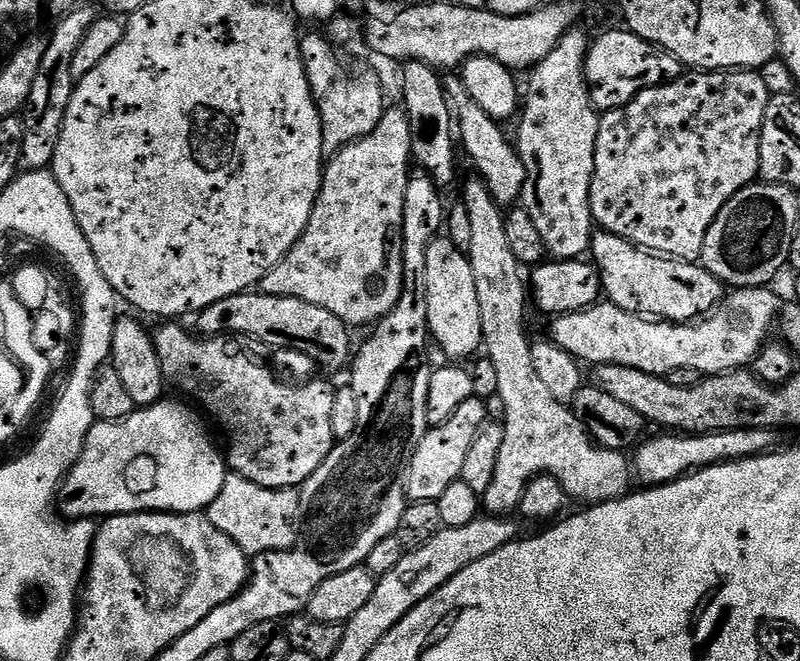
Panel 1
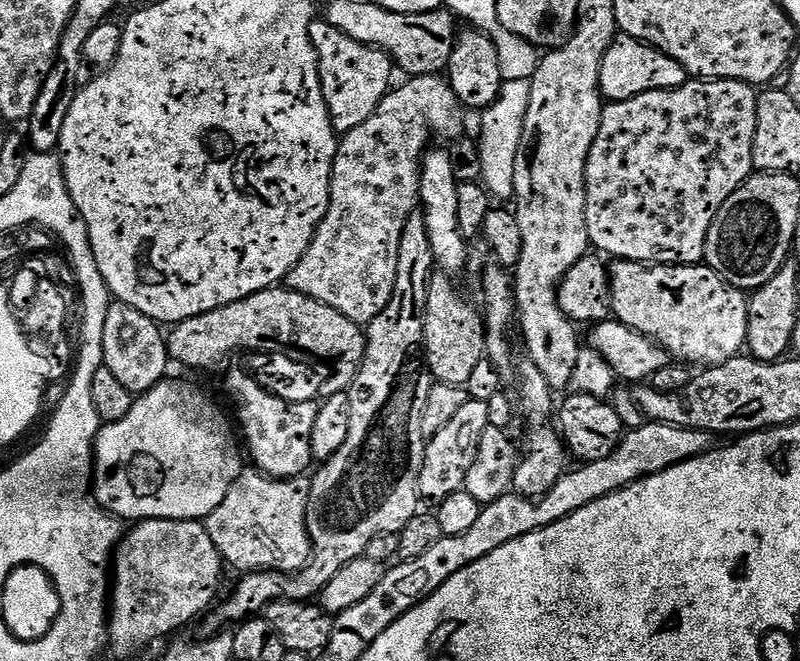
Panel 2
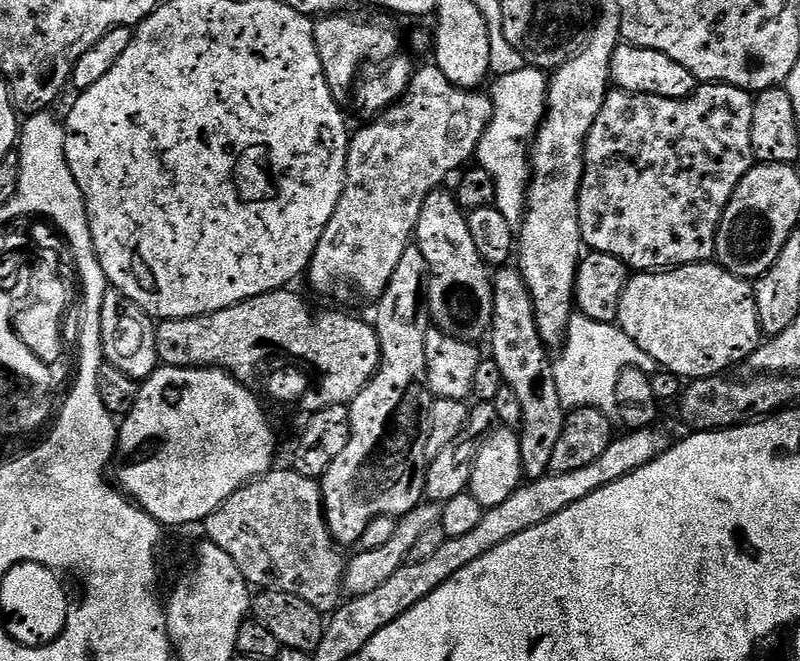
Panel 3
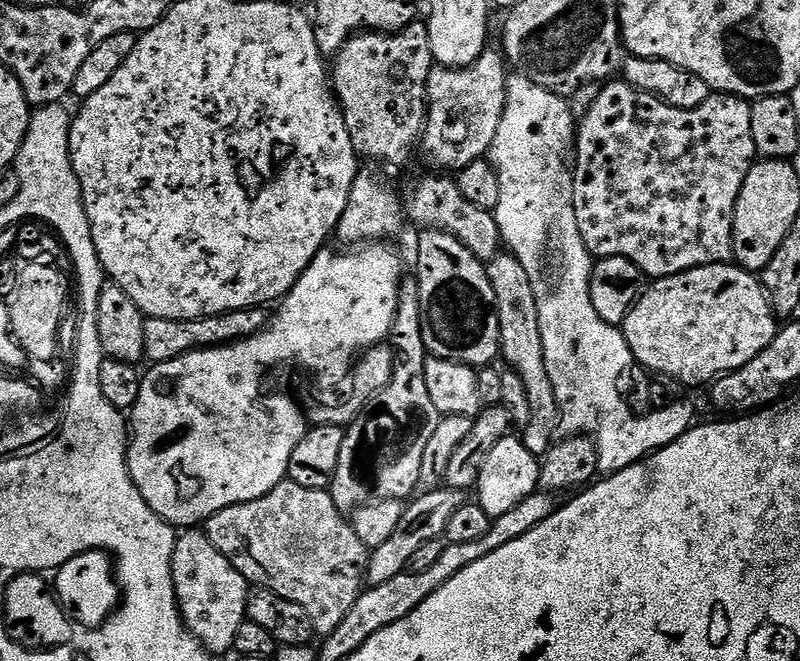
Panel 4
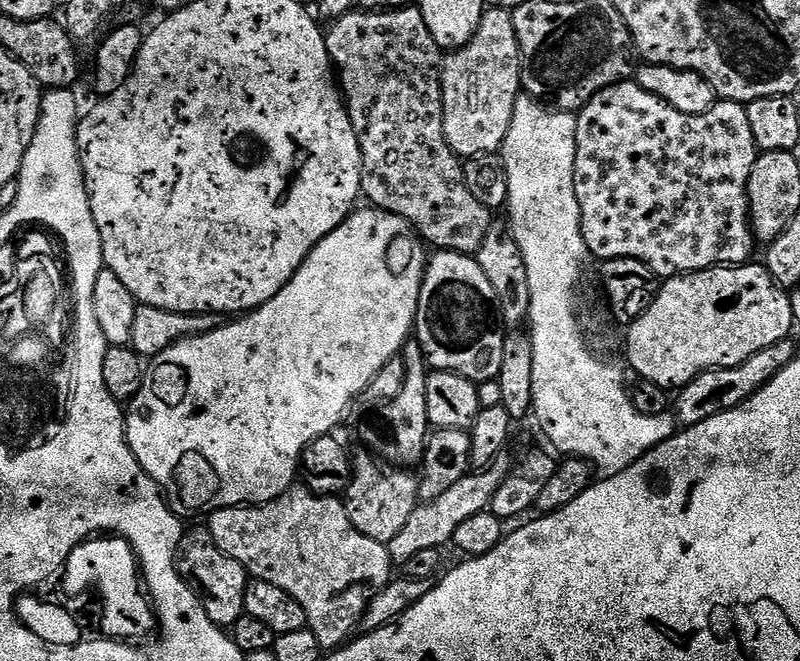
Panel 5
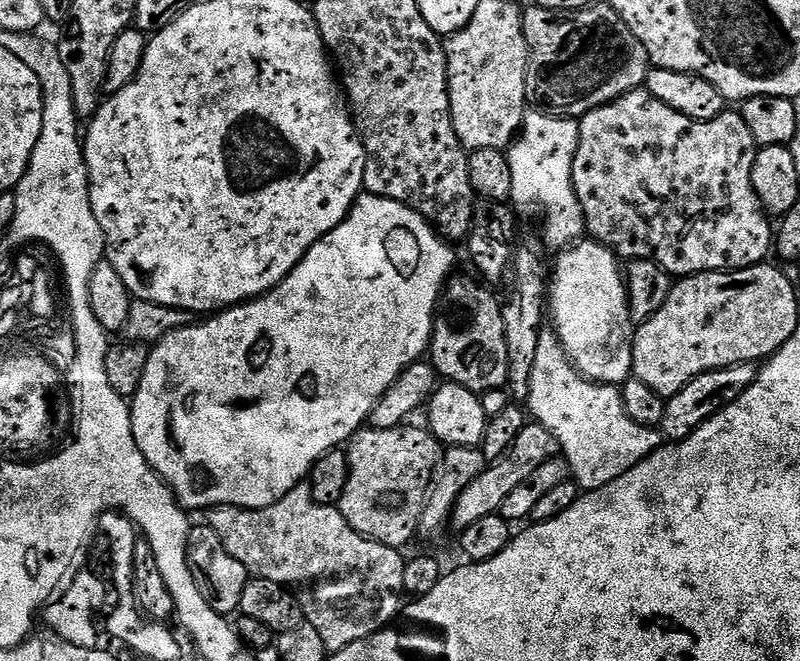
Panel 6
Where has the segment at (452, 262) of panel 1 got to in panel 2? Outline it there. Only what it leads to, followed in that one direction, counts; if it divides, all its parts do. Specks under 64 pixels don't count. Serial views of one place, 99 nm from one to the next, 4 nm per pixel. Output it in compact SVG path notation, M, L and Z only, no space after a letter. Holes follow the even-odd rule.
M436 274L428 283L426 294L426 318L424 319L424 355L426 367L433 377L441 384L467 385L468 379L480 368L480 363L485 363L488 347L484 333L484 317L481 309L476 308L456 289L456 284L451 275Z

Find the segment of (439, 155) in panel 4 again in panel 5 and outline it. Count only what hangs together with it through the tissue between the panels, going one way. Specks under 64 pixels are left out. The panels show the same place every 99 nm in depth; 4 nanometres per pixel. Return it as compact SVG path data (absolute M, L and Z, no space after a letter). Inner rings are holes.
M489 7L485 11L482 22L478 26L478 30L474 34L474 38L466 46L449 51L443 57L442 67L440 70L440 89L442 90L442 102L444 103L444 133L446 134L446 142L450 146L450 150L454 150L456 155L461 158L477 156L483 152L499 153L504 146L504 139L510 130L510 118L514 114L514 102L516 97L521 95L520 86L520 51L518 50L518 38L514 34L514 22L512 21L512 13L506 8Z

